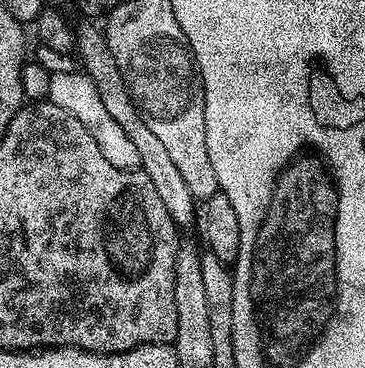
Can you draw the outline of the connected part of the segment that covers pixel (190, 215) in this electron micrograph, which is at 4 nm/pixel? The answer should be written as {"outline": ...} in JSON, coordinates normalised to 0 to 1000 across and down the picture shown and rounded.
{"outline":[[[216,68],[208,82],[208,147],[225,155],[222,188],[247,209],[252,228],[263,228],[263,253],[274,258],[288,299],[307,315],[307,326],[318,326],[318,337],[329,337],[329,348],[340,348],[340,361],[351,367],[351,380],[362,380],[373,413],[384,413],[384,457],[405,478],[405,489],[416,489],[438,543],[449,543],[449,565],[460,565],[477,611],[490,620],[521,614],[529,603],[534,611],[532,527],[515,511],[515,500],[504,500],[504,478],[493,478],[471,424],[460,424],[460,402],[449,402],[449,389],[408,353],[405,337],[395,337],[351,250],[351,228],[340,228],[329,185],[318,185],[318,152],[307,152],[307,130],[296,130],[288,90],[271,73],[266,82],[258,71]]]}

